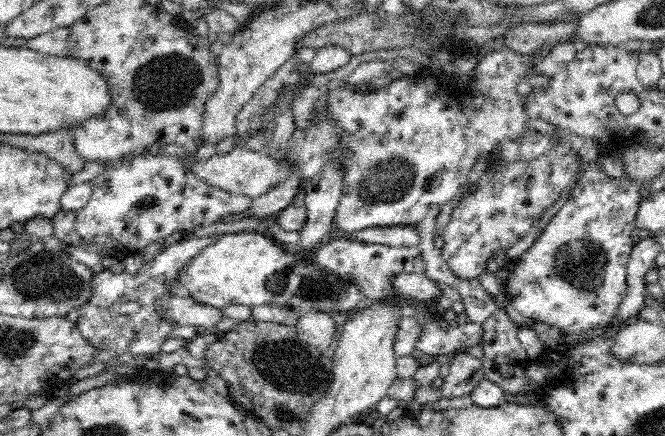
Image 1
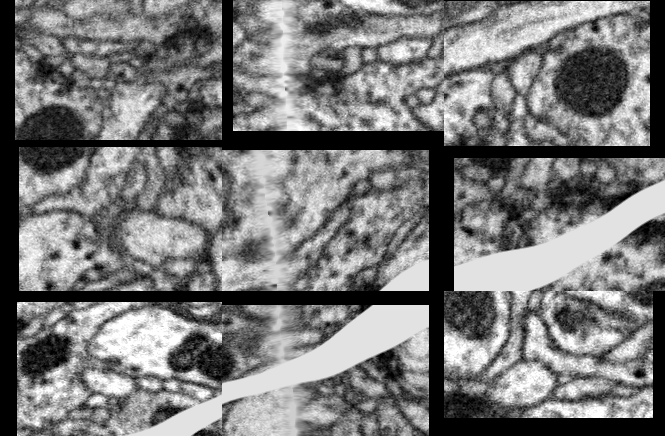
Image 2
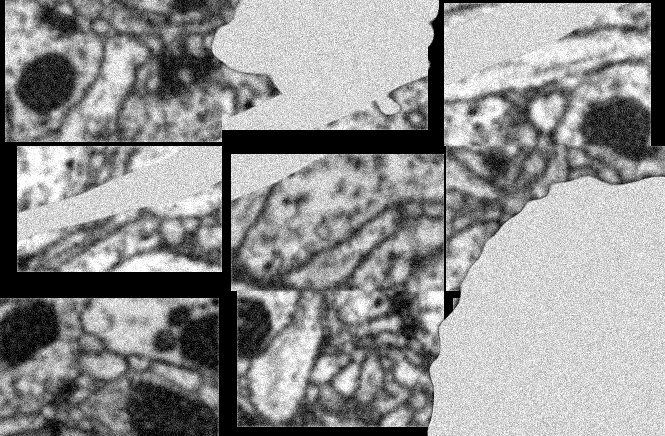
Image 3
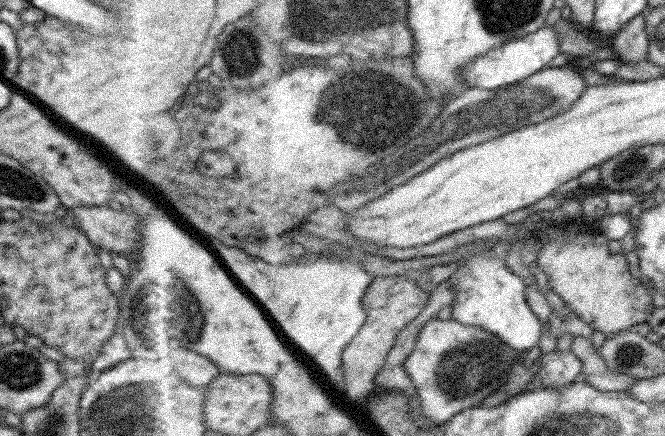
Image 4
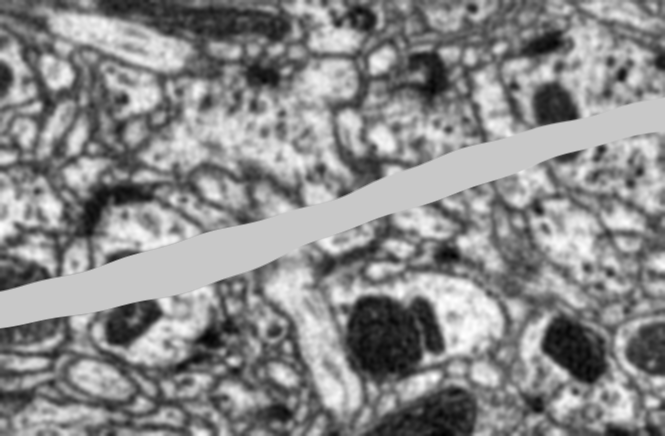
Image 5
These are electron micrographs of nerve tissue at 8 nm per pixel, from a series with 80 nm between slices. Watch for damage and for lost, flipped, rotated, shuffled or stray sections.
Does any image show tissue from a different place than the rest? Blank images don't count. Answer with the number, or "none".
4

